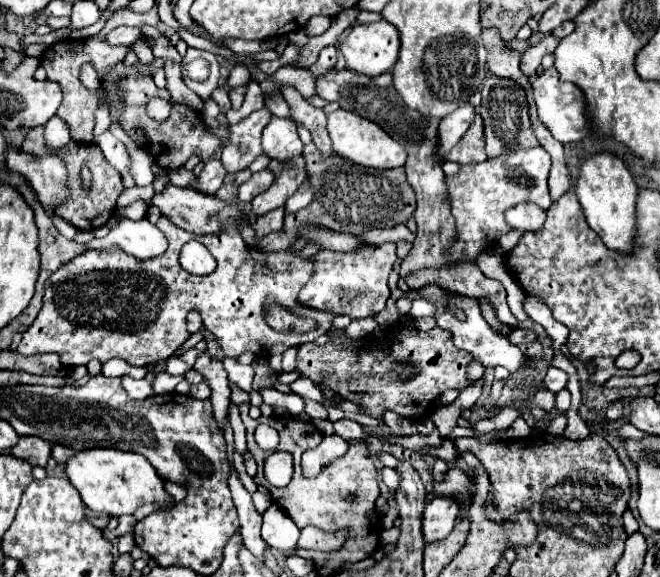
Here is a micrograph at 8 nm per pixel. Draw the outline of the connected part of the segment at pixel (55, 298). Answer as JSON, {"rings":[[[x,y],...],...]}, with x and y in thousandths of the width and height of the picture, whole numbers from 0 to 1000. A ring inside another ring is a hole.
{"rings":[[[242,378],[236,392],[255,412],[255,430],[248,440],[230,447],[230,451],[209,451],[185,433],[167,430],[167,433],[130,433],[121,444],[109,447],[103,458],[94,458],[67,492],[67,516],[64,516],[64,537],[58,541],[52,562],[33,579],[33,589],[24,603],[33,617],[52,617],[52,614],[70,614],[82,610],[91,617],[91,627],[97,638],[109,634],[133,634],[136,624],[148,624],[152,631],[164,627],[167,620],[191,624],[197,634],[221,638],[230,627],[255,624],[264,607],[270,607],[285,586],[288,575],[282,572],[282,544],[288,537],[297,537],[306,544],[309,565],[327,579],[333,603],[339,617],[364,617],[370,610],[382,610],[388,617],[400,614],[403,620],[415,614],[427,614],[436,603],[458,600],[464,593],[476,593],[488,579],[497,579],[503,568],[503,555],[509,544],[503,537],[482,537],[470,530],[458,530],[448,513],[455,506],[455,496],[461,496],[464,485],[476,475],[473,447],[458,447],[448,433],[421,433],[421,437],[397,437],[391,430],[376,426],[361,395],[345,388],[333,399],[333,406],[291,406],[282,399],[273,399],[267,388],[255,385],[255,378]],[[300,416],[306,419],[318,440],[327,447],[330,461],[315,478],[291,478],[285,475],[273,454],[270,437],[273,430],[288,419]],[[400,516],[418,516],[418,523],[430,523],[430,530],[439,530],[442,537],[452,530],[452,544],[467,544],[470,551],[479,551],[485,558],[485,572],[476,572],[476,579],[424,579],[415,575],[400,558]]]}

